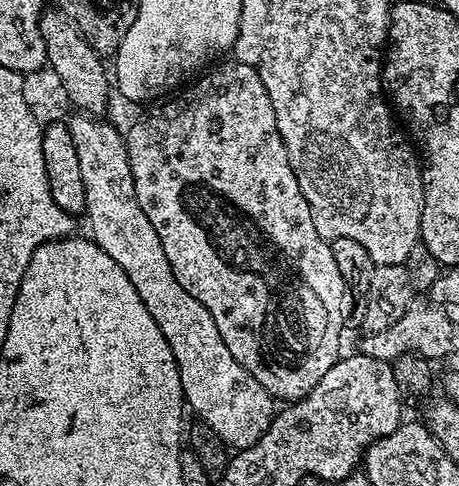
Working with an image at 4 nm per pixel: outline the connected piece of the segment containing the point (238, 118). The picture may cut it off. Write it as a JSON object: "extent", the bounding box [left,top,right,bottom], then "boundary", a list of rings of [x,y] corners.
{"extent":[126,59,346,403],"boundary":[[[229,59],[225,65],[220,64],[213,64],[175,95],[145,108],[148,110],[126,129],[130,175],[134,175],[134,195],[138,195],[138,207],[146,211],[150,227],[158,231],[162,251],[166,251],[166,259],[170,259],[170,267],[178,283],[182,283],[182,287],[186,287],[186,291],[190,291],[190,295],[194,295],[198,303],[210,311],[214,323],[218,323],[218,335],[222,335],[222,343],[226,343],[230,355],[234,355],[234,359],[238,359],[238,363],[242,363],[242,367],[246,367],[246,371],[250,371],[250,375],[254,375],[254,379],[258,379],[258,383],[262,383],[273,398],[280,400],[281,397],[284,403],[300,401],[307,393],[314,391],[314,387],[318,387],[318,379],[322,379],[322,375],[326,375],[326,371],[330,371],[341,356],[340,336],[344,333],[346,286],[342,271],[338,271],[338,263],[334,263],[331,244],[322,239],[322,235],[318,235],[318,227],[314,227],[310,203],[306,203],[306,195],[302,195],[302,187],[298,187],[294,167],[290,167],[286,143],[282,143],[282,135],[274,119],[274,107],[270,107],[270,95],[266,95],[266,87],[262,87],[258,71],[235,59]]]}

